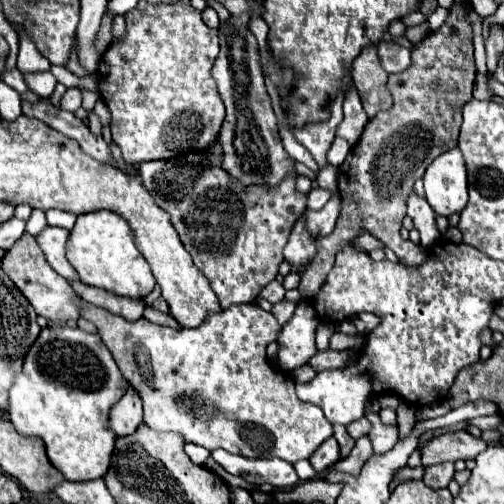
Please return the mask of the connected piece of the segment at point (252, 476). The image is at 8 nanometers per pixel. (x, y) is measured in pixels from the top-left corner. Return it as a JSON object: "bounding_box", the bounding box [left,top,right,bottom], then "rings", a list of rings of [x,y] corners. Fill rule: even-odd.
{"bounding_box":[212,450,300,490],"rings":[[[212,450],[212,458],[230,474],[244,478],[246,482],[260,486],[260,484],[272,484],[278,490],[294,488],[300,484],[300,478],[290,462],[282,462],[278,458],[270,460],[254,460],[254,458],[242,458],[232,456],[226,450]]]}

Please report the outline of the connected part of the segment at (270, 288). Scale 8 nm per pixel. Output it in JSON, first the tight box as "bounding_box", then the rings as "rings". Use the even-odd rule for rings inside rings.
{"bounding_box":[260,282,286,304],"rings":[[[270,282],[262,292],[260,292],[260,296],[264,296],[268,302],[272,302],[272,304],[276,304],[276,302],[280,302],[280,300],[284,300],[284,294],[286,294],[286,290],[284,290],[284,286],[280,284],[280,282]]]}

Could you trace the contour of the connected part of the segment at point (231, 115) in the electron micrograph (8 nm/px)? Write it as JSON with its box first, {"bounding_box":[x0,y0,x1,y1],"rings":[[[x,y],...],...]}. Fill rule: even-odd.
{"bounding_box":[212,16,294,186],"rings":[[[230,16],[226,24],[220,24],[220,54],[212,68],[212,76],[226,106],[226,118],[220,130],[220,142],[224,148],[222,166],[226,166],[226,170],[230,170],[230,174],[234,174],[234,178],[240,178],[246,186],[276,186],[284,176],[294,172],[294,160],[282,148],[280,134],[276,128],[276,114],[272,110],[270,96],[264,84],[264,74],[260,68],[258,42],[246,26],[246,16]]]}

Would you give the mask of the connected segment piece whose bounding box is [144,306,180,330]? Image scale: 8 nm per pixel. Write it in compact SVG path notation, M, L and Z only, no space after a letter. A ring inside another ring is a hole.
M146 306L146 310L144 310L144 318L150 320L150 322L154 322L154 324L160 324L160 326L170 326L170 328L176 328L176 330L180 328L180 324L178 324L170 314L152 310L152 308L148 308L148 306Z

